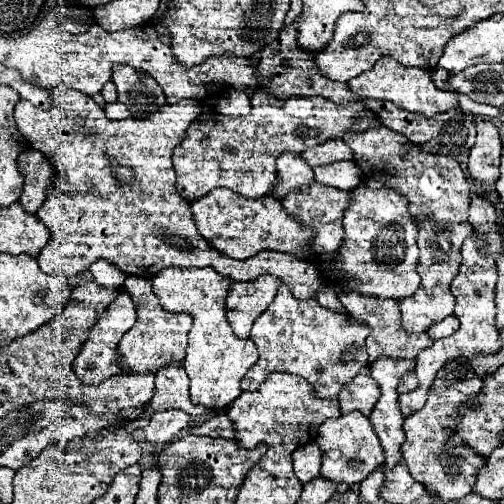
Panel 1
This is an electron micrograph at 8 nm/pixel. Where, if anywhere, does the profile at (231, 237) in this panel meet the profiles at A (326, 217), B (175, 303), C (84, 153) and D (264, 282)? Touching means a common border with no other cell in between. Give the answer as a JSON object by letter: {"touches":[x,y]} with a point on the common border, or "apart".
{"A":{"touches":[299,224]},"B":"apart","C":{"touches":[235,258]},"D":"apart"}

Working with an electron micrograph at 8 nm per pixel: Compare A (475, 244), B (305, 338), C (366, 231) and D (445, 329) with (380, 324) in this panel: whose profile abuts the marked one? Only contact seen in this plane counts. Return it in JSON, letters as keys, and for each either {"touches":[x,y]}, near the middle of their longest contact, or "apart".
{"A":{"touches":[424,348]},"B":{"touches":[366,337]},"C":{"touches":[365,294]},"D":{"touches":[428,336]}}

